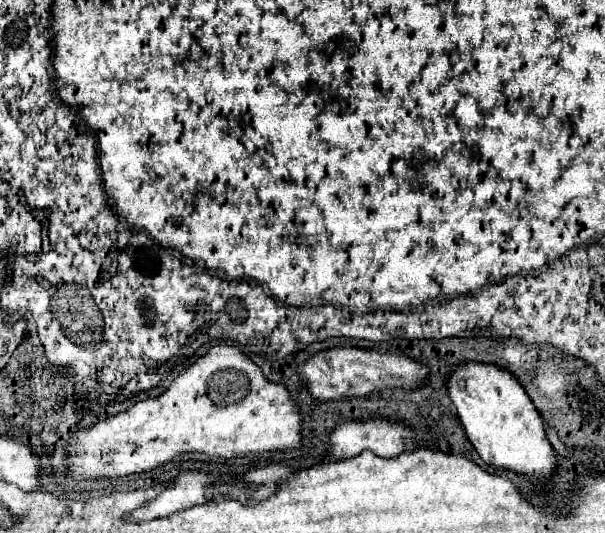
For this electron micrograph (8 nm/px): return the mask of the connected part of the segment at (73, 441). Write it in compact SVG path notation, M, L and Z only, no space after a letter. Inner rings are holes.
M212 346L204 356L196 358L184 372L176 376L166 392L156 398L138 400L130 410L116 414L80 430L68 440L68 472L78 480L84 478L114 478L132 472L148 470L170 462L178 452L198 450L208 456L236 458L246 454L262 454L272 450L288 450L300 446L300 414L290 398L290 392L282 384L268 382L262 370L236 346Z

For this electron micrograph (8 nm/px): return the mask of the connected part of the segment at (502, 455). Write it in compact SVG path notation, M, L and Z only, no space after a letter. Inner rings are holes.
M470 360L458 364L448 374L446 388L470 444L486 464L526 474L536 482L552 476L556 468L556 454L546 440L538 410L512 372L500 366Z

